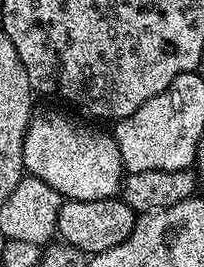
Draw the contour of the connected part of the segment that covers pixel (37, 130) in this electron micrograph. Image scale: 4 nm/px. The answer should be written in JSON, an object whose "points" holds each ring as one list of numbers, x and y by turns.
{"points":[[60,112,33,115,26,130,22,158,27,175,42,178,65,200,111,200,119,193,126,175,118,142,111,131,87,128]]}

